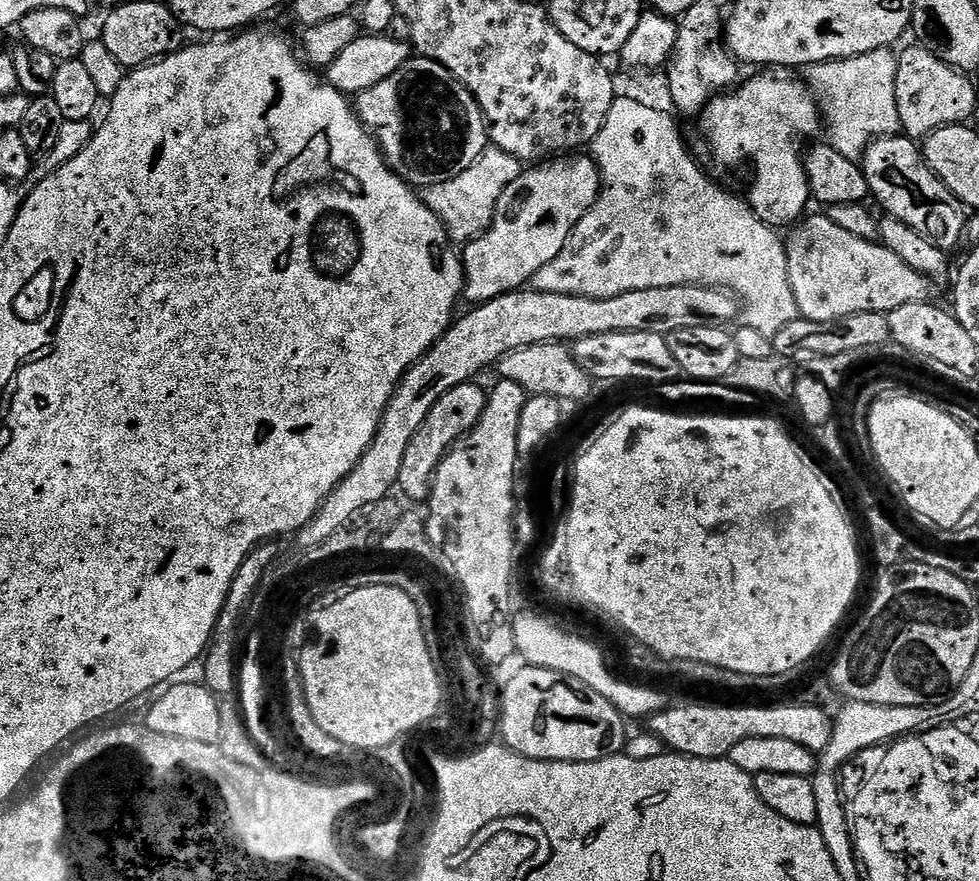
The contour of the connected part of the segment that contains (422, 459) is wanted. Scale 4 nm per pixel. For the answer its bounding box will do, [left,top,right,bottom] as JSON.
[398,382,488,501]

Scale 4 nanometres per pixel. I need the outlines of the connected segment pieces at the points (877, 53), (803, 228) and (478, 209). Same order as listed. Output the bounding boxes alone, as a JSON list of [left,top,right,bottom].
[[806,48,901,161],[784,214,929,324],[422,146,522,246]]

